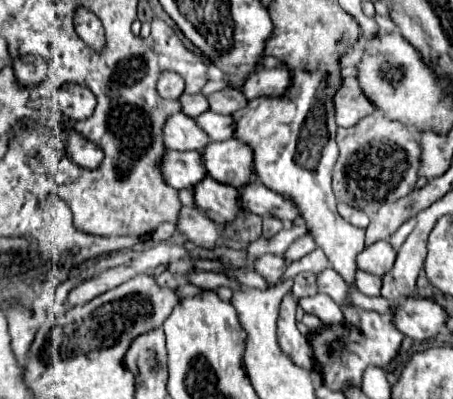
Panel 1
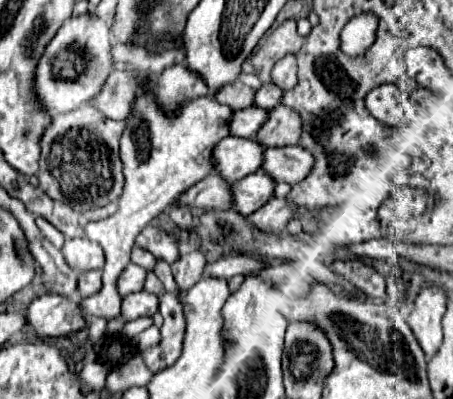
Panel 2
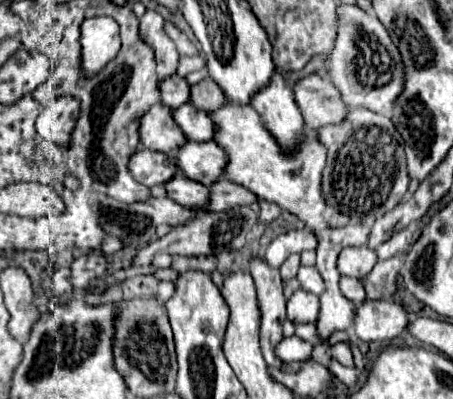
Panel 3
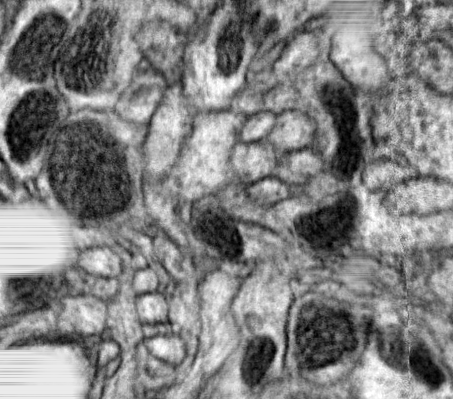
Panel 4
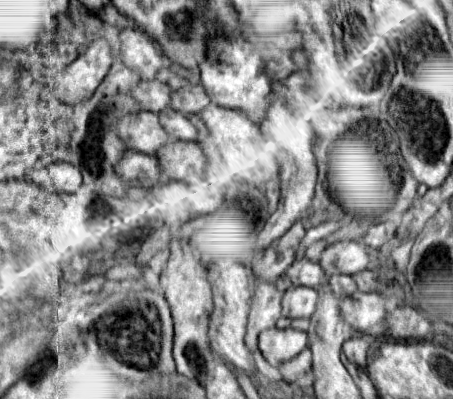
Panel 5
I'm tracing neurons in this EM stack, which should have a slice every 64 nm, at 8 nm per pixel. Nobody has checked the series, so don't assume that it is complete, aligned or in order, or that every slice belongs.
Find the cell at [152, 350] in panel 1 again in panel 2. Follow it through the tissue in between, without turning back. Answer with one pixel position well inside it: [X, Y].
[307, 354]

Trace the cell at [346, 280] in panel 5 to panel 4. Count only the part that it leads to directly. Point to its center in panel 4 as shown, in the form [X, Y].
[105, 288]

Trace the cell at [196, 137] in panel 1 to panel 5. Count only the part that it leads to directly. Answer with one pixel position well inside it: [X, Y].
[140, 131]

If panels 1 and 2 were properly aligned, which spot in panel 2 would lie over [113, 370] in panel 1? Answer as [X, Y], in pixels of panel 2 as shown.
[337, 374]

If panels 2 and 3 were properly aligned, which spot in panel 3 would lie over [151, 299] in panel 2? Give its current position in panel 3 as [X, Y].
[298, 303]

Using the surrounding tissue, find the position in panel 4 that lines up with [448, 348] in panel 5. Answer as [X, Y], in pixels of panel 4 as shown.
[19, 345]

